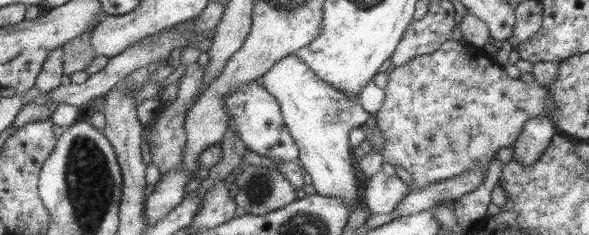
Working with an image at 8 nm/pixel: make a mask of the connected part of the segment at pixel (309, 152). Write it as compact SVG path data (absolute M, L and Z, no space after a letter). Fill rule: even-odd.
M295 53L288 54L276 62L259 80L276 99L282 108L284 123L299 145L299 162L312 177L312 186L316 194L324 197L338 197L350 209L357 209L358 187L354 177L354 167L350 161L351 141L348 135L363 125L370 113L360 103L358 96L350 96L329 84L317 75L308 63Z

